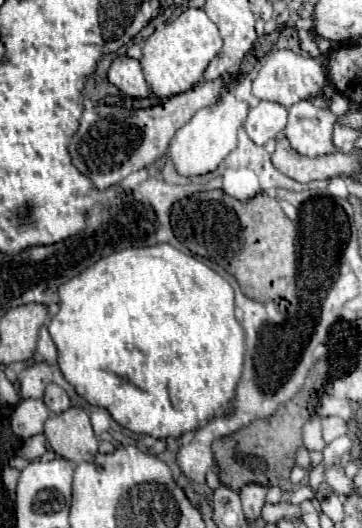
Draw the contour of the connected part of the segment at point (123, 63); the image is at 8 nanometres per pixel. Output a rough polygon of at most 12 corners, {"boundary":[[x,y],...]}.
{"boundary":[[118,56],[108,82],[132,98],[150,96],[140,62]]}

